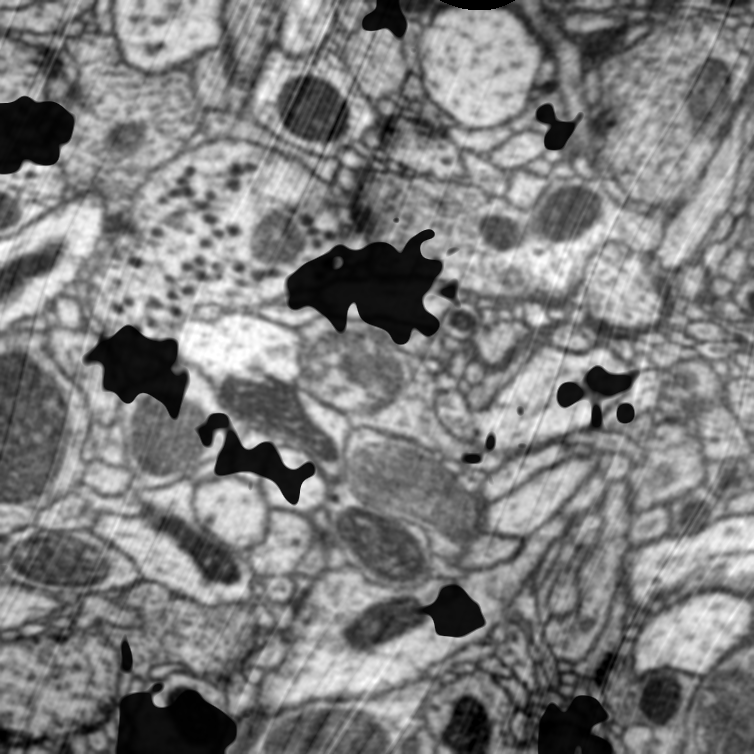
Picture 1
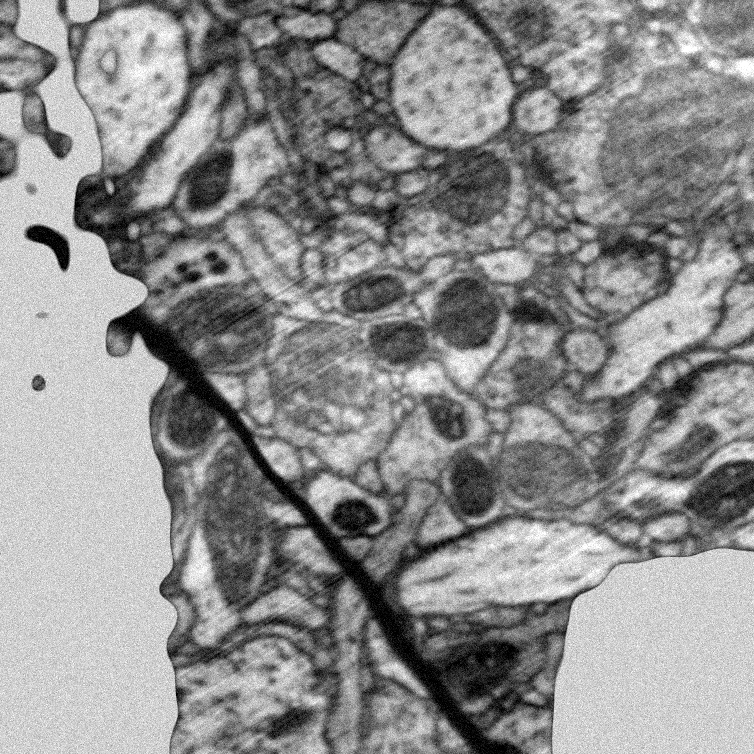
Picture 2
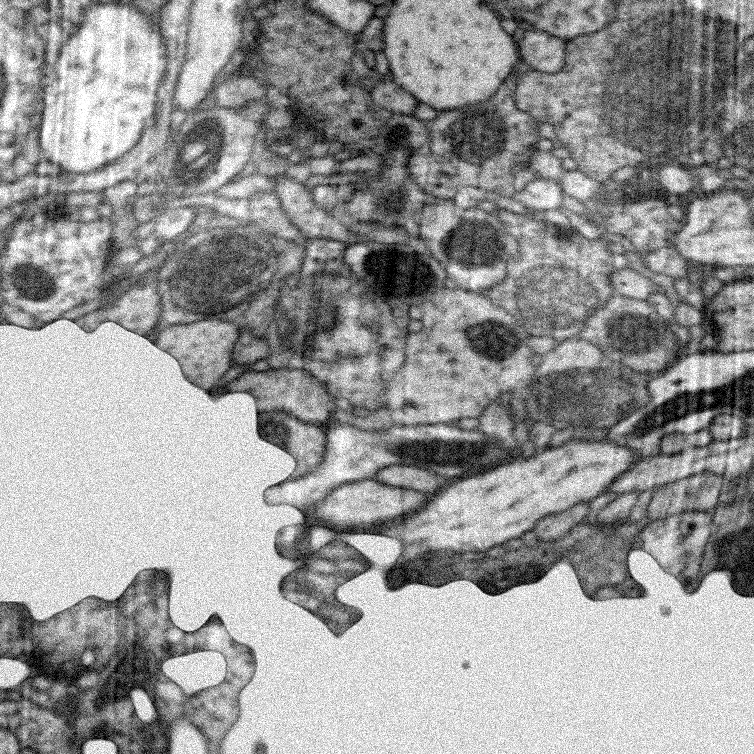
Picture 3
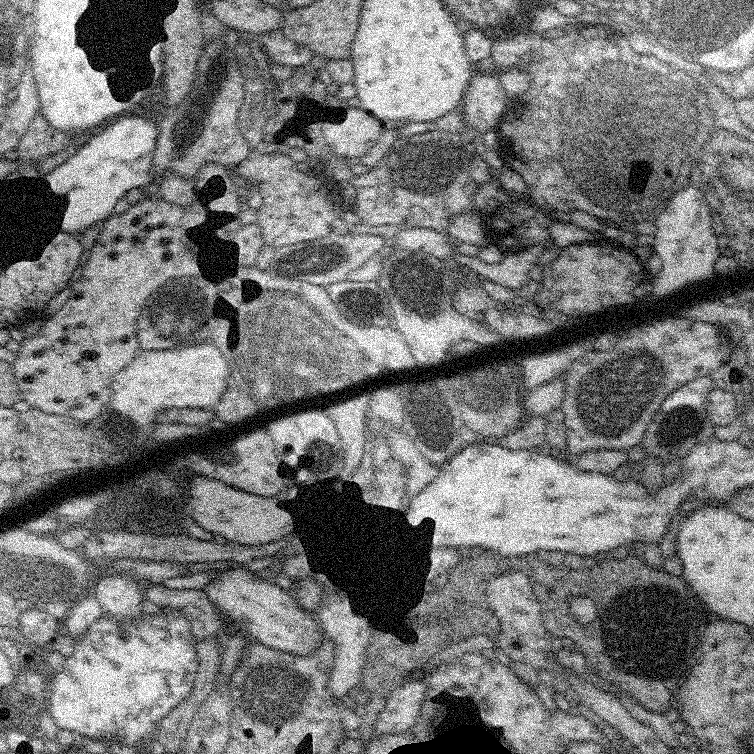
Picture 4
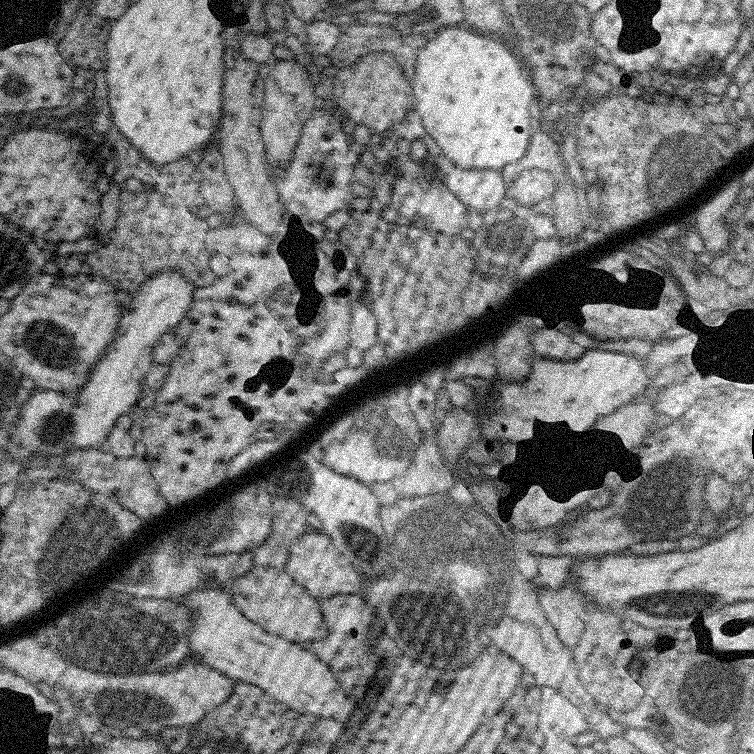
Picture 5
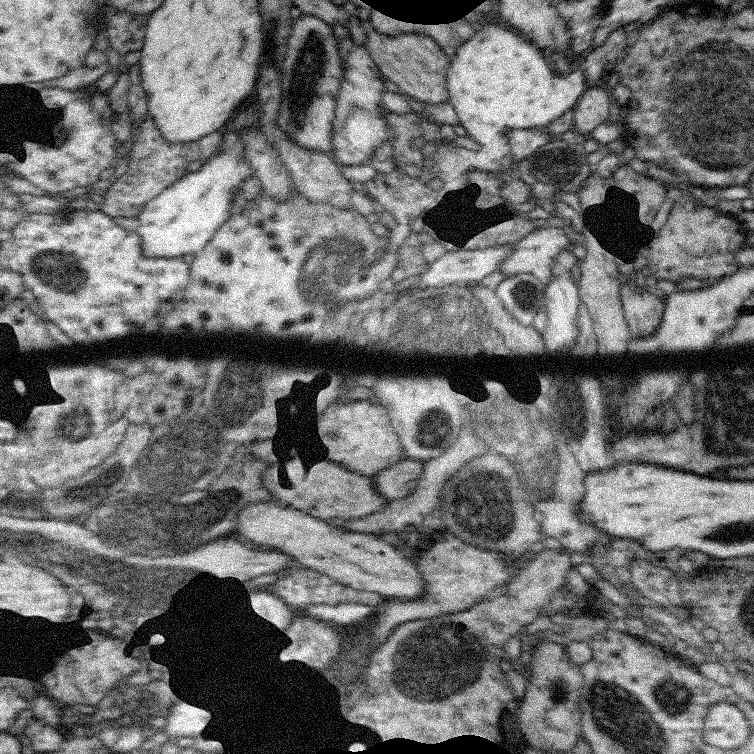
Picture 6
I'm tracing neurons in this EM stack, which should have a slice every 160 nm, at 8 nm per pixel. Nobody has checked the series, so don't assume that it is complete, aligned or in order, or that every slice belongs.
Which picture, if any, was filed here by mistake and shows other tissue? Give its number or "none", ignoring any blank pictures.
none

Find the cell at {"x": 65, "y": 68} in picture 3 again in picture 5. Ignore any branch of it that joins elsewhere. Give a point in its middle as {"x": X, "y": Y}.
{"x": 164, "y": 69}

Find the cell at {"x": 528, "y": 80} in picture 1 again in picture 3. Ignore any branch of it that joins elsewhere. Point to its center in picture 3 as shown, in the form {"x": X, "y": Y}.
{"x": 442, "y": 44}

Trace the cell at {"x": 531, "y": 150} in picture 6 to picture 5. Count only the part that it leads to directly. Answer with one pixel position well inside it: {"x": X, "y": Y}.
{"x": 478, "y": 189}

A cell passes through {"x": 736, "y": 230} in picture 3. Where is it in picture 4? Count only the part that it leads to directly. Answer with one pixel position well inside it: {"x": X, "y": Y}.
{"x": 687, "y": 243}

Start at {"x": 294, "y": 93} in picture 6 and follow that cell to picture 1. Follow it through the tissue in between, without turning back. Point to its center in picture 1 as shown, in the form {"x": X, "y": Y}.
{"x": 310, "y": 13}

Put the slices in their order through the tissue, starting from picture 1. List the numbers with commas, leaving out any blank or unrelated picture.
1, 5, 6, 4, 2, 3

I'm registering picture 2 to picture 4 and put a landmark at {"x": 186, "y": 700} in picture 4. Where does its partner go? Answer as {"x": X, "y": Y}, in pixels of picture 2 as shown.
{"x": 291, "y": 742}

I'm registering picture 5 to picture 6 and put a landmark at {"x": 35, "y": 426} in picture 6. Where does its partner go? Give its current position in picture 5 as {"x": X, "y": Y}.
{"x": 55, "y": 553}

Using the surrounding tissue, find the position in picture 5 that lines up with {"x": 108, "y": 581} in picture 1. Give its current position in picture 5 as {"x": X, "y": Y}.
{"x": 148, "y": 661}

